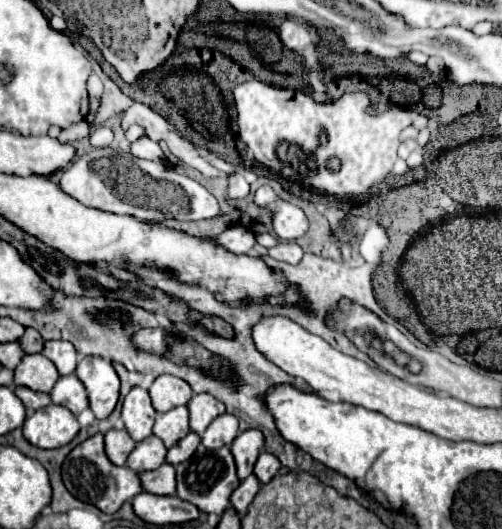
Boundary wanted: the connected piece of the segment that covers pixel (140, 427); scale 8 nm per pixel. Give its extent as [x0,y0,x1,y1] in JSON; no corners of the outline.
[122,387,156,441]

